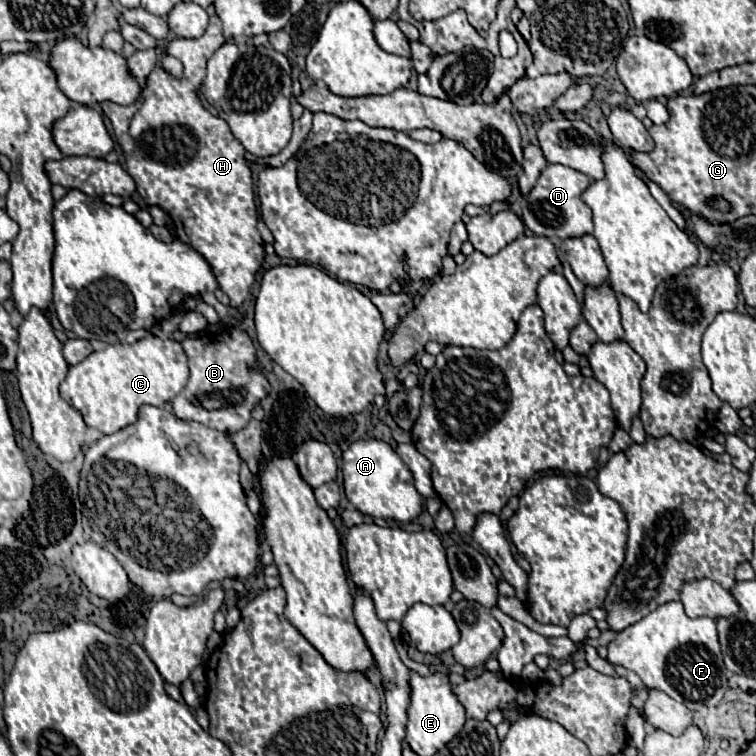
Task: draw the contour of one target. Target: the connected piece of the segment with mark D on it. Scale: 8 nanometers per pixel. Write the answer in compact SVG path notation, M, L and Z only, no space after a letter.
M548 165L534 189L528 193L528 205L522 211L522 219L530 231L544 237L558 237L558 239L572 239L572 237L584 237L592 233L592 211L588 211L588 205L580 199L580 195L588 189L590 179L564 165Z

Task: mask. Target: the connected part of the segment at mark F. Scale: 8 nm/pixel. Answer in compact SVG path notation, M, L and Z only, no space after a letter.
M680 601L660 605L642 621L620 631L616 639L608 643L608 661L634 671L644 687L664 691L692 711L718 705L728 689L716 621L710 617L690 619Z

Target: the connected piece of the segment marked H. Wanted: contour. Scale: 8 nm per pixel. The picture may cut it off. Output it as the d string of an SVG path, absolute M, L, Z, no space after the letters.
M214 15L210 17L210 25L206 33L198 39L174 39L168 45L168 53L182 61L184 75L182 79L174 79L162 67L156 67L148 79L146 89L142 91L140 99L128 107L116 103L102 103L104 115L110 119L114 135L124 149L126 165L130 177L136 181L136 189L140 197L148 205L162 207L174 221L176 237L196 249L212 267L220 289L230 297L232 307L242 307L244 299L250 295L250 287L256 279L256 271L264 257L264 241L256 229L258 213L254 203L254 189L252 189L252 173L244 159L242 143L232 135L228 123L222 117L216 117L204 109L196 91L202 85L206 75L206 63L212 53L224 45L222 37L222 23Z

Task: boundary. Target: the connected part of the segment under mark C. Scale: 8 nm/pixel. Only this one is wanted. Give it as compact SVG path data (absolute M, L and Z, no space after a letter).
M148 335L132 345L108 345L70 367L66 379L60 383L60 395L82 413L88 427L110 435L132 425L142 405L162 407L166 401L174 399L184 389L186 381L188 363L180 343Z

